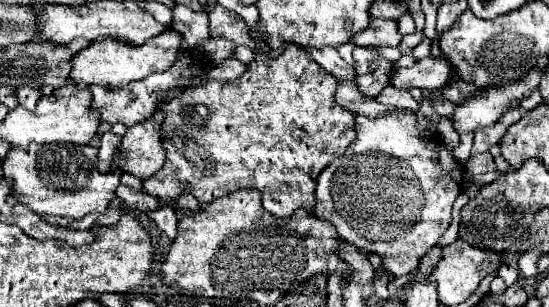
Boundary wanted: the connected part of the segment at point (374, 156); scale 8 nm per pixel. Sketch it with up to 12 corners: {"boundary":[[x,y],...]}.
{"boundary":[[417,115],[355,117],[315,215],[395,277],[451,225],[463,165]]}

